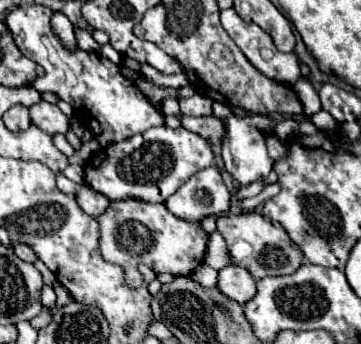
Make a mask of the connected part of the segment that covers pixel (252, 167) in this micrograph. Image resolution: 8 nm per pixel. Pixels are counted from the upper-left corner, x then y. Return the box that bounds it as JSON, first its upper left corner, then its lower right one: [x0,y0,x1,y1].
[214,103,276,185]

